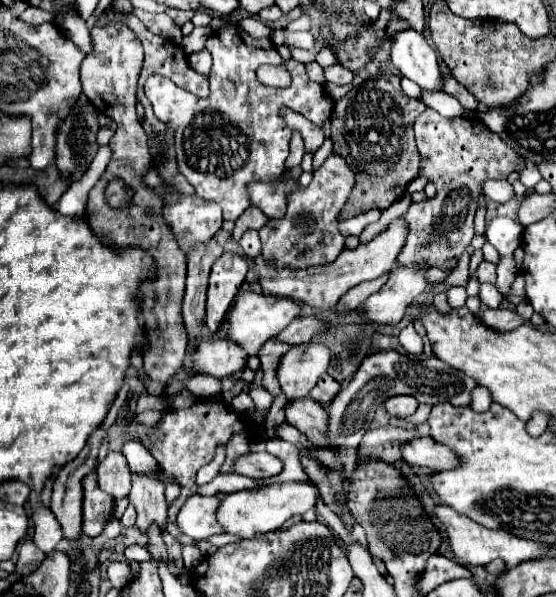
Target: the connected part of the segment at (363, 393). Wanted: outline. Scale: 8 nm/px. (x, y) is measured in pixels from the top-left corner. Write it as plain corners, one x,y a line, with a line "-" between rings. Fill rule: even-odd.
395,350
389,352
375,352
363,358
357,374
353,380
341,388
341,392
331,400
327,406
327,430
325,438
331,446
317,448
311,452
313,460
319,462
325,470
335,472
343,478
343,486
347,488
351,484
351,474
357,470
357,446
361,444
363,434
369,430
369,420
373,418
373,412
379,404
383,404
387,398
397,394
411,394
421,404
439,404
449,402
455,406
469,406
469,392
475,388
475,380
469,376
463,376
463,372
455,372
453,368
447,368
439,358
431,356
427,360
411,358
405,354
399,354

